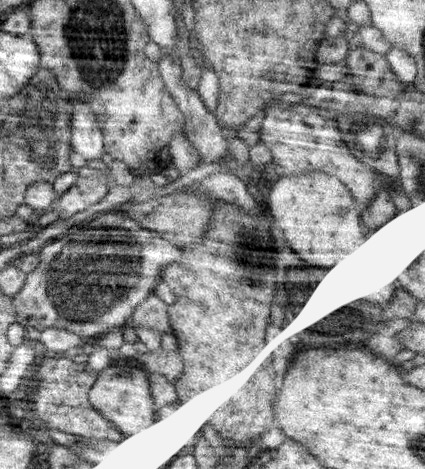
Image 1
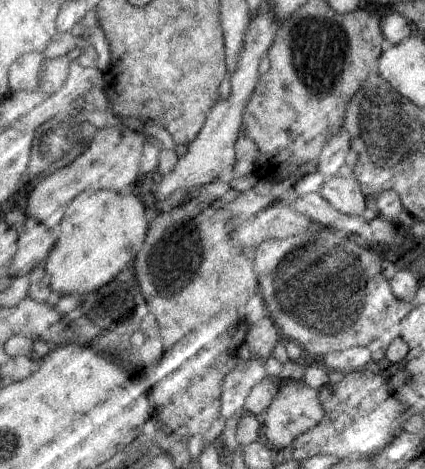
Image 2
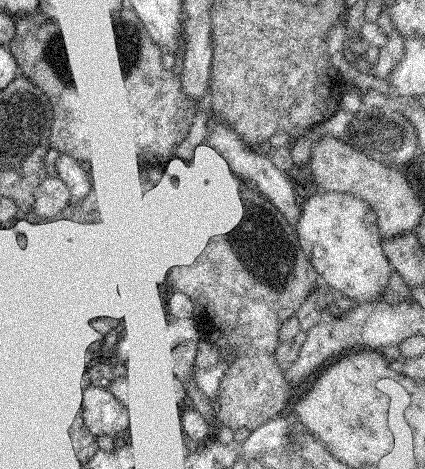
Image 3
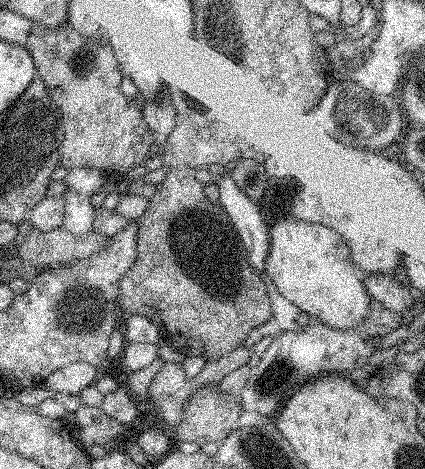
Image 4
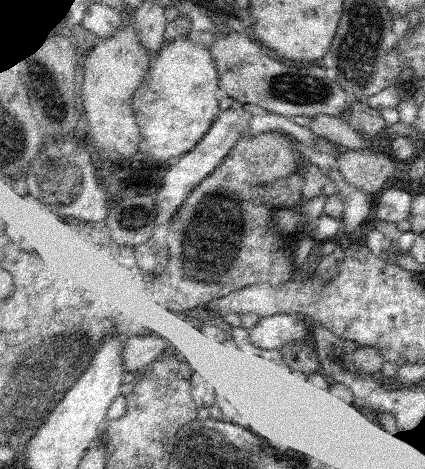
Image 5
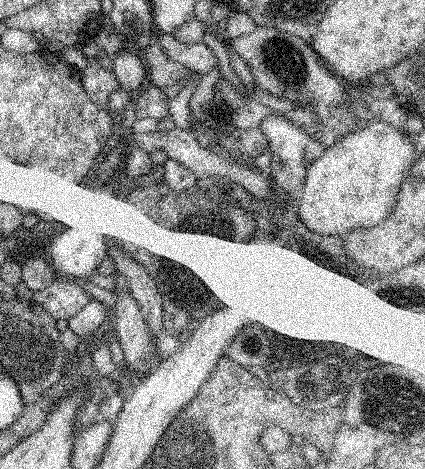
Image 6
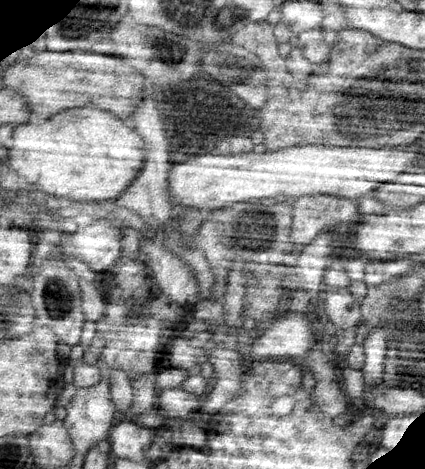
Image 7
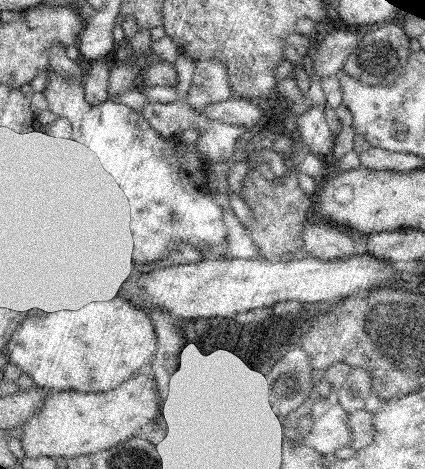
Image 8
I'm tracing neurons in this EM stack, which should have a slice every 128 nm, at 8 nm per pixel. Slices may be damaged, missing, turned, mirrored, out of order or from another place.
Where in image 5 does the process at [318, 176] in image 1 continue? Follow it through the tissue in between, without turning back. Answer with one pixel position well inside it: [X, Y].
[179, 98]

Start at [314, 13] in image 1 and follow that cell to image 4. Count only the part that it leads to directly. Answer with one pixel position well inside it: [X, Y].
[259, 60]

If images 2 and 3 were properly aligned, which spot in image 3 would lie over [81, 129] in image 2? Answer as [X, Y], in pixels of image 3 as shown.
[367, 126]

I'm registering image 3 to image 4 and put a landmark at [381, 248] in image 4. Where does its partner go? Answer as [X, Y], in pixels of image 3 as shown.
[409, 227]

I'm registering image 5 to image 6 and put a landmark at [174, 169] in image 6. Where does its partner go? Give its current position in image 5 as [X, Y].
[284, 235]

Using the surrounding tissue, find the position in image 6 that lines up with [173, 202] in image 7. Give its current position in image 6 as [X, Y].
[270, 205]

